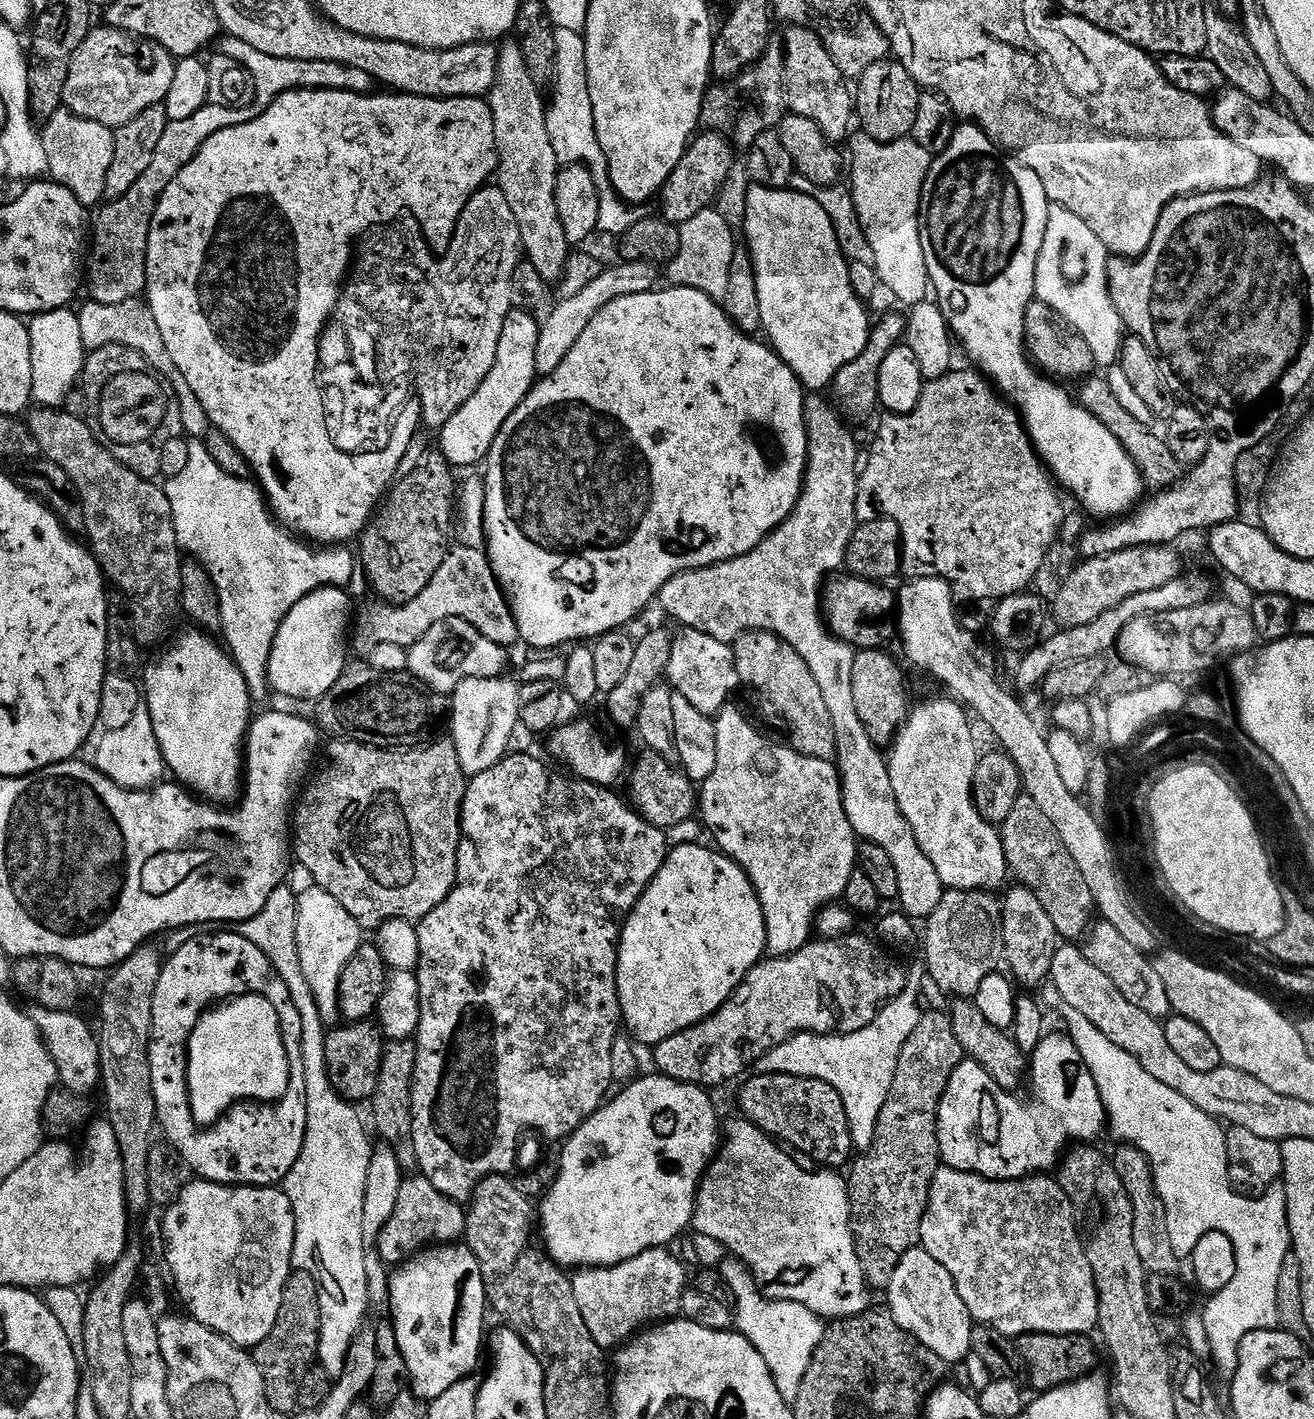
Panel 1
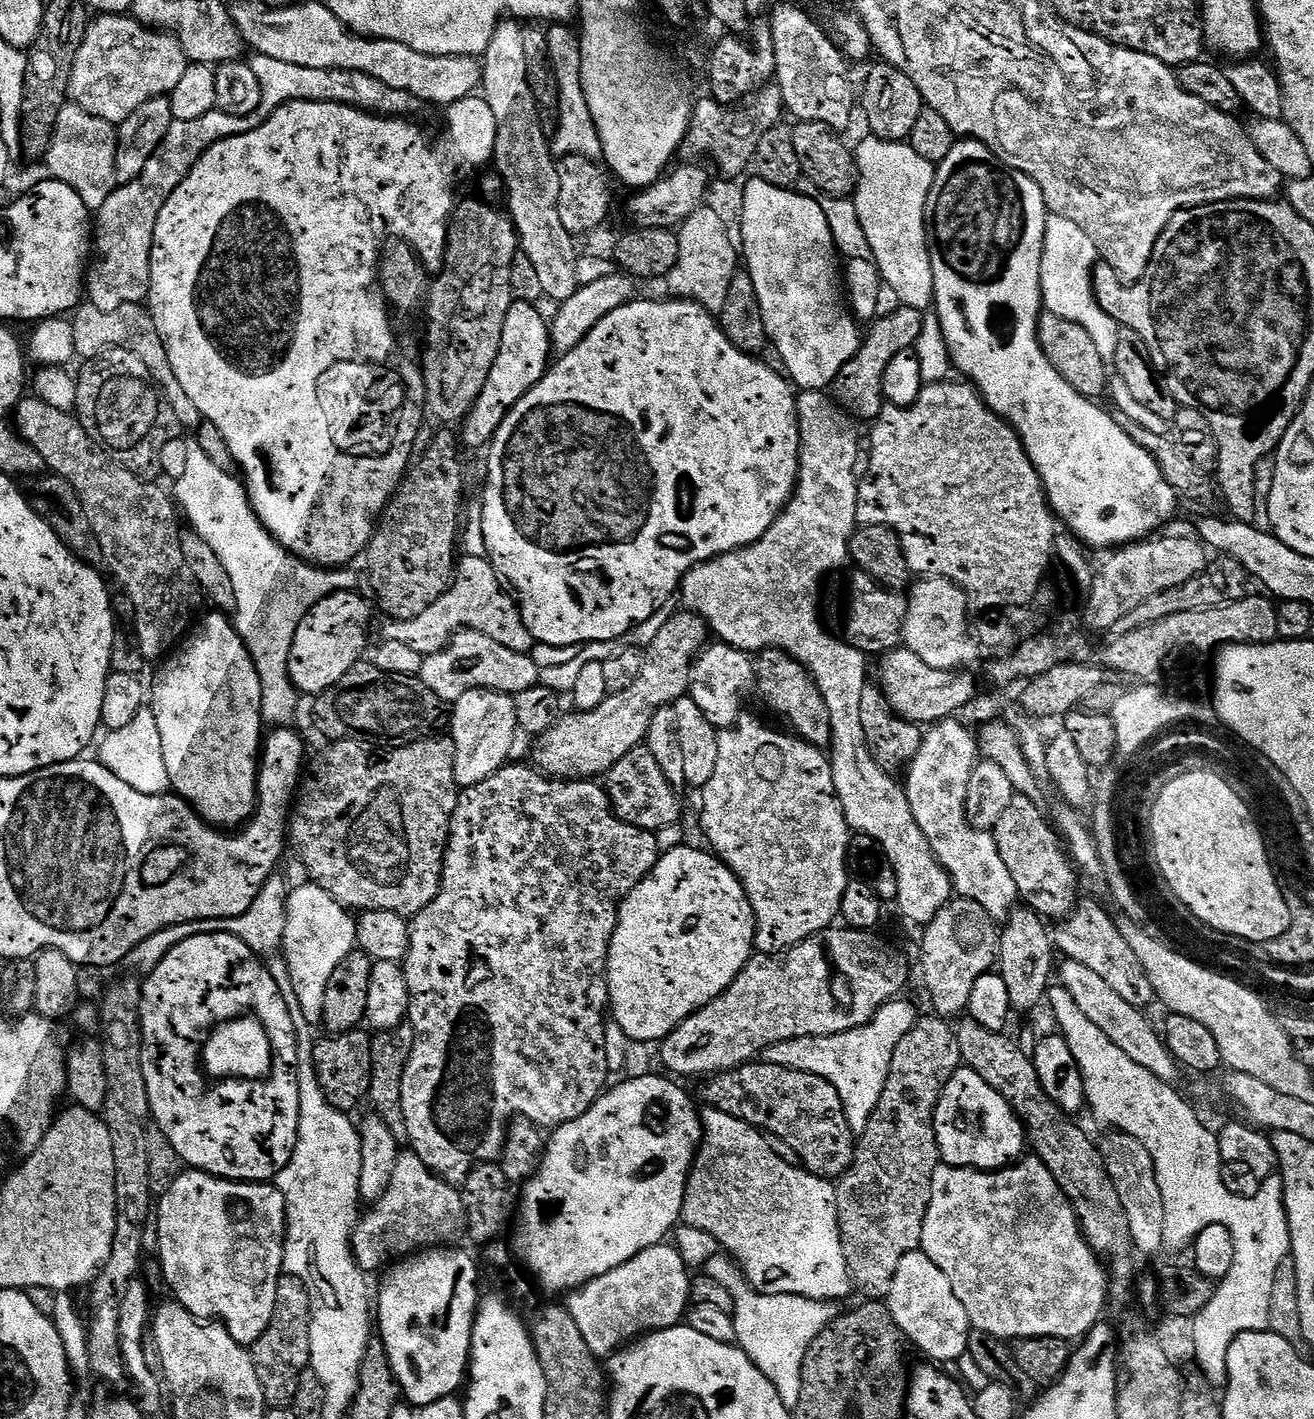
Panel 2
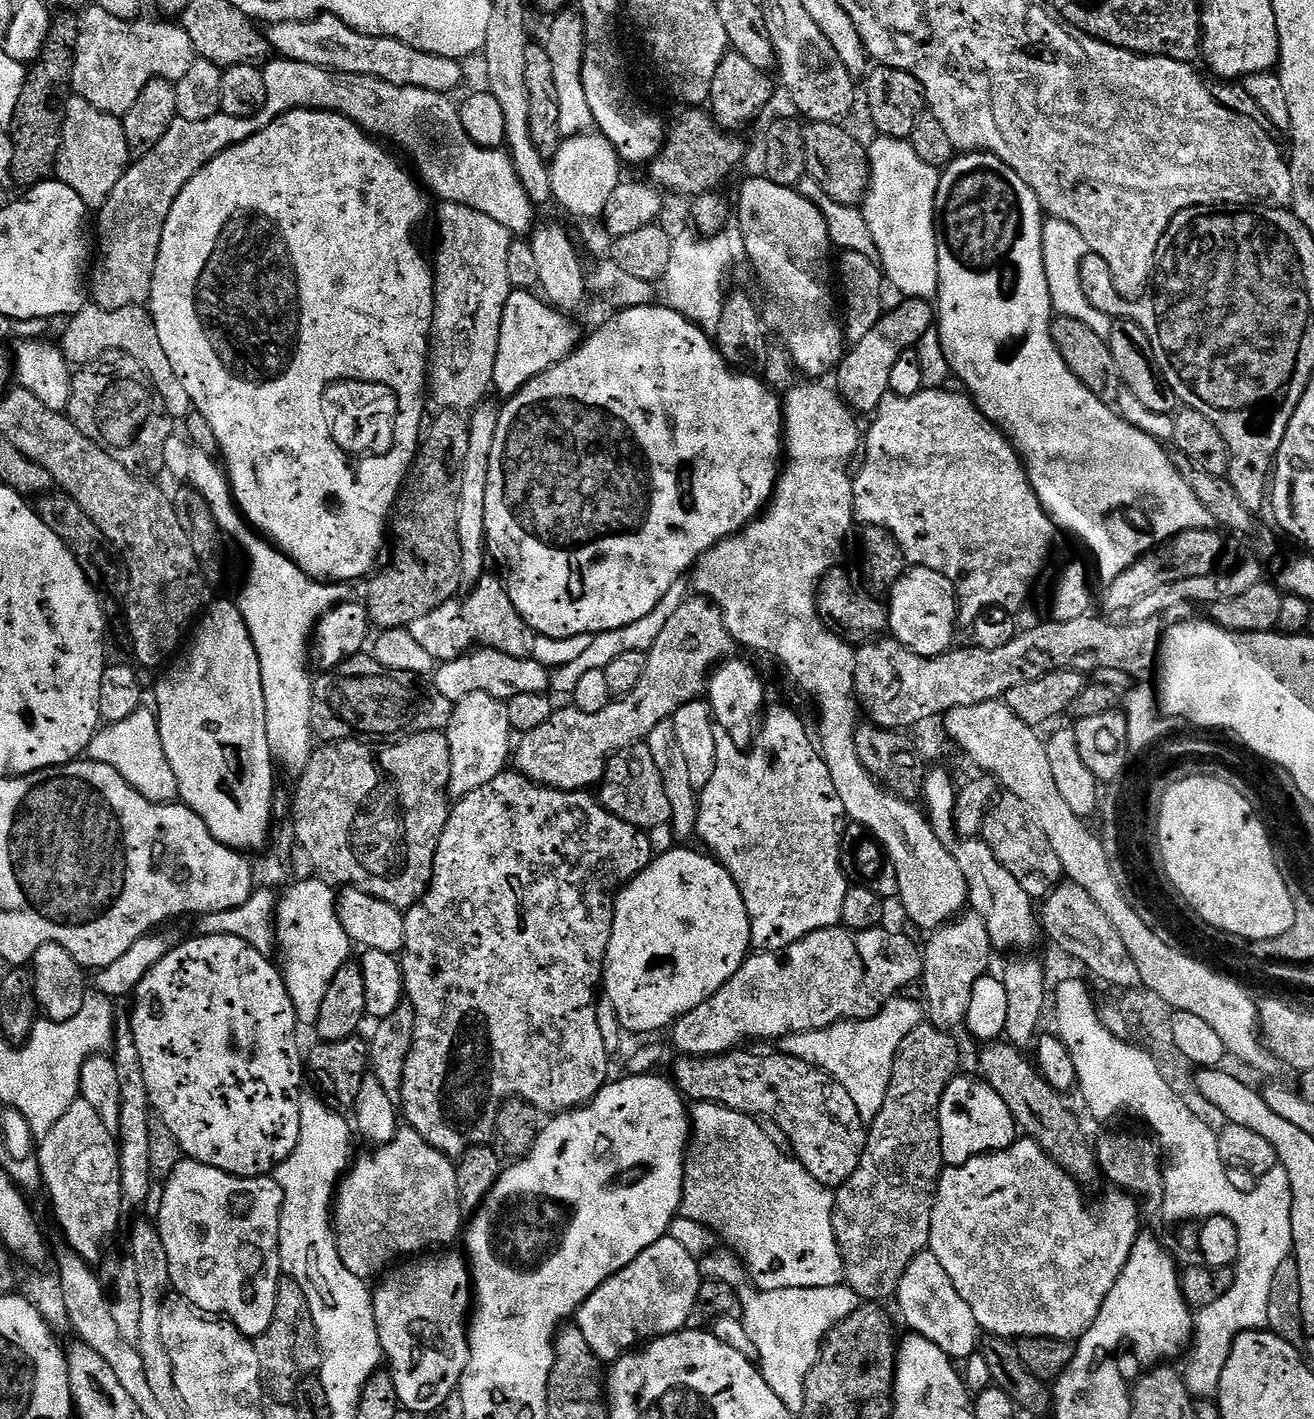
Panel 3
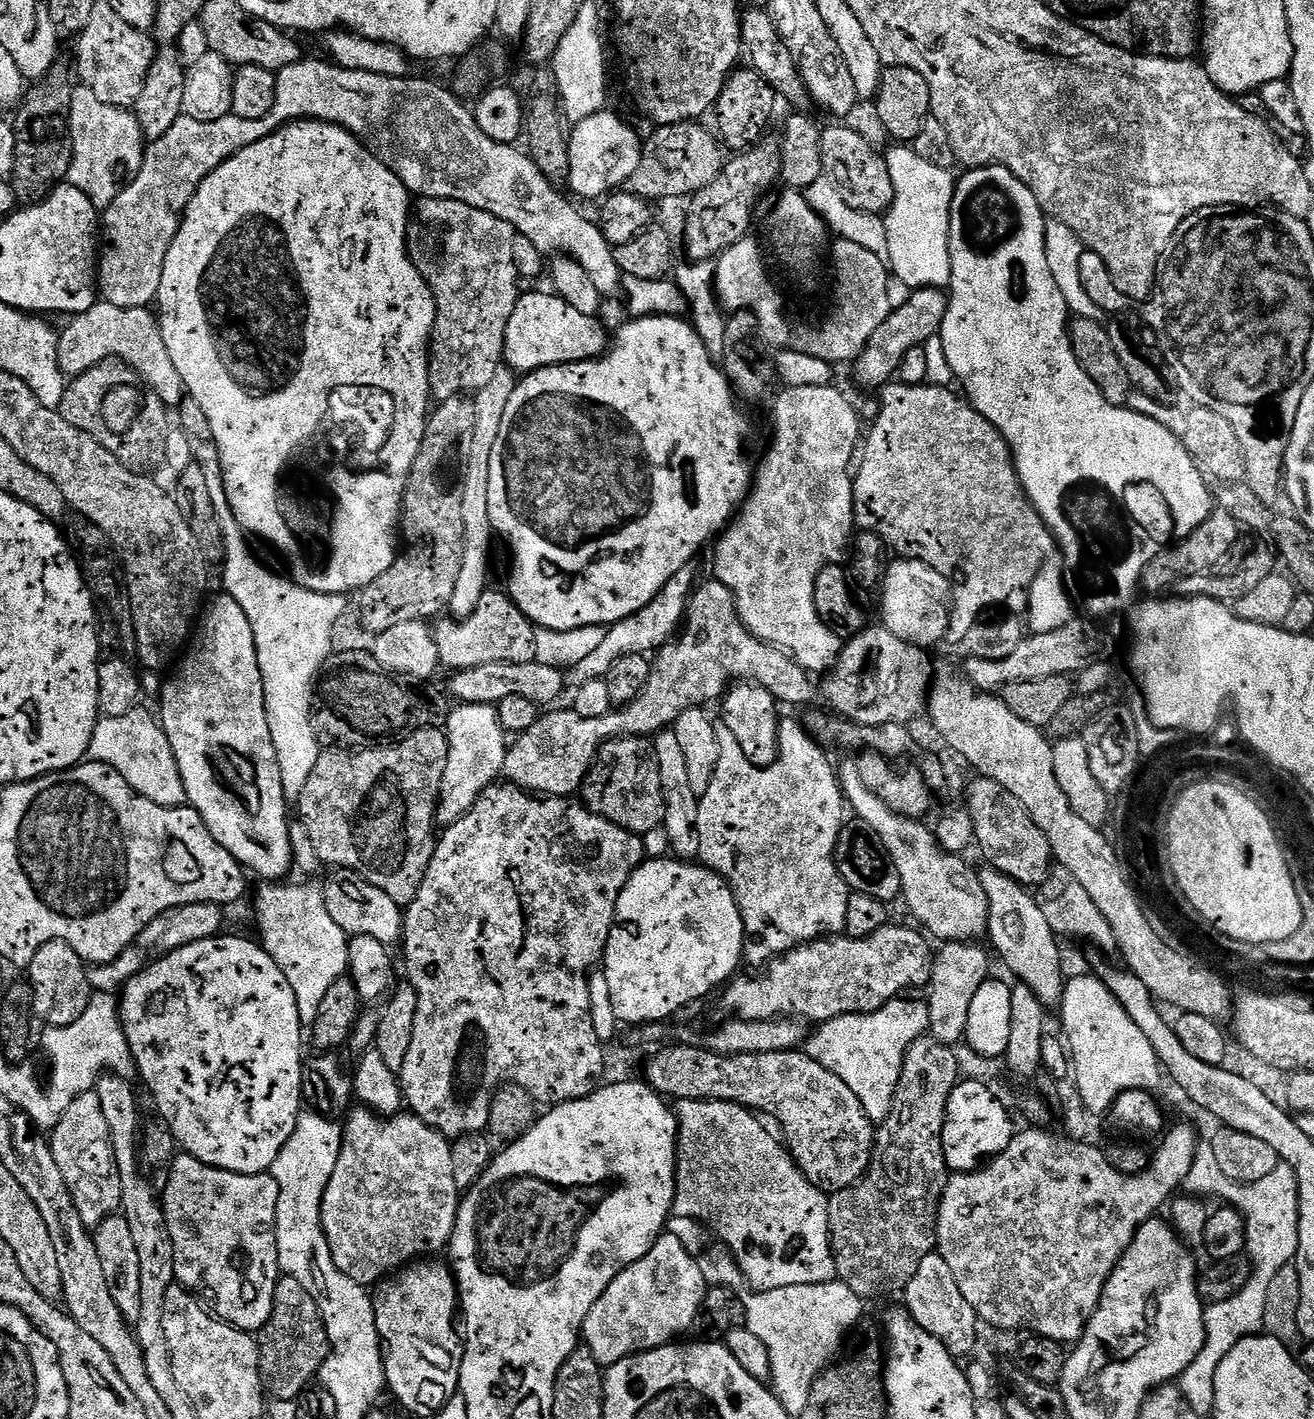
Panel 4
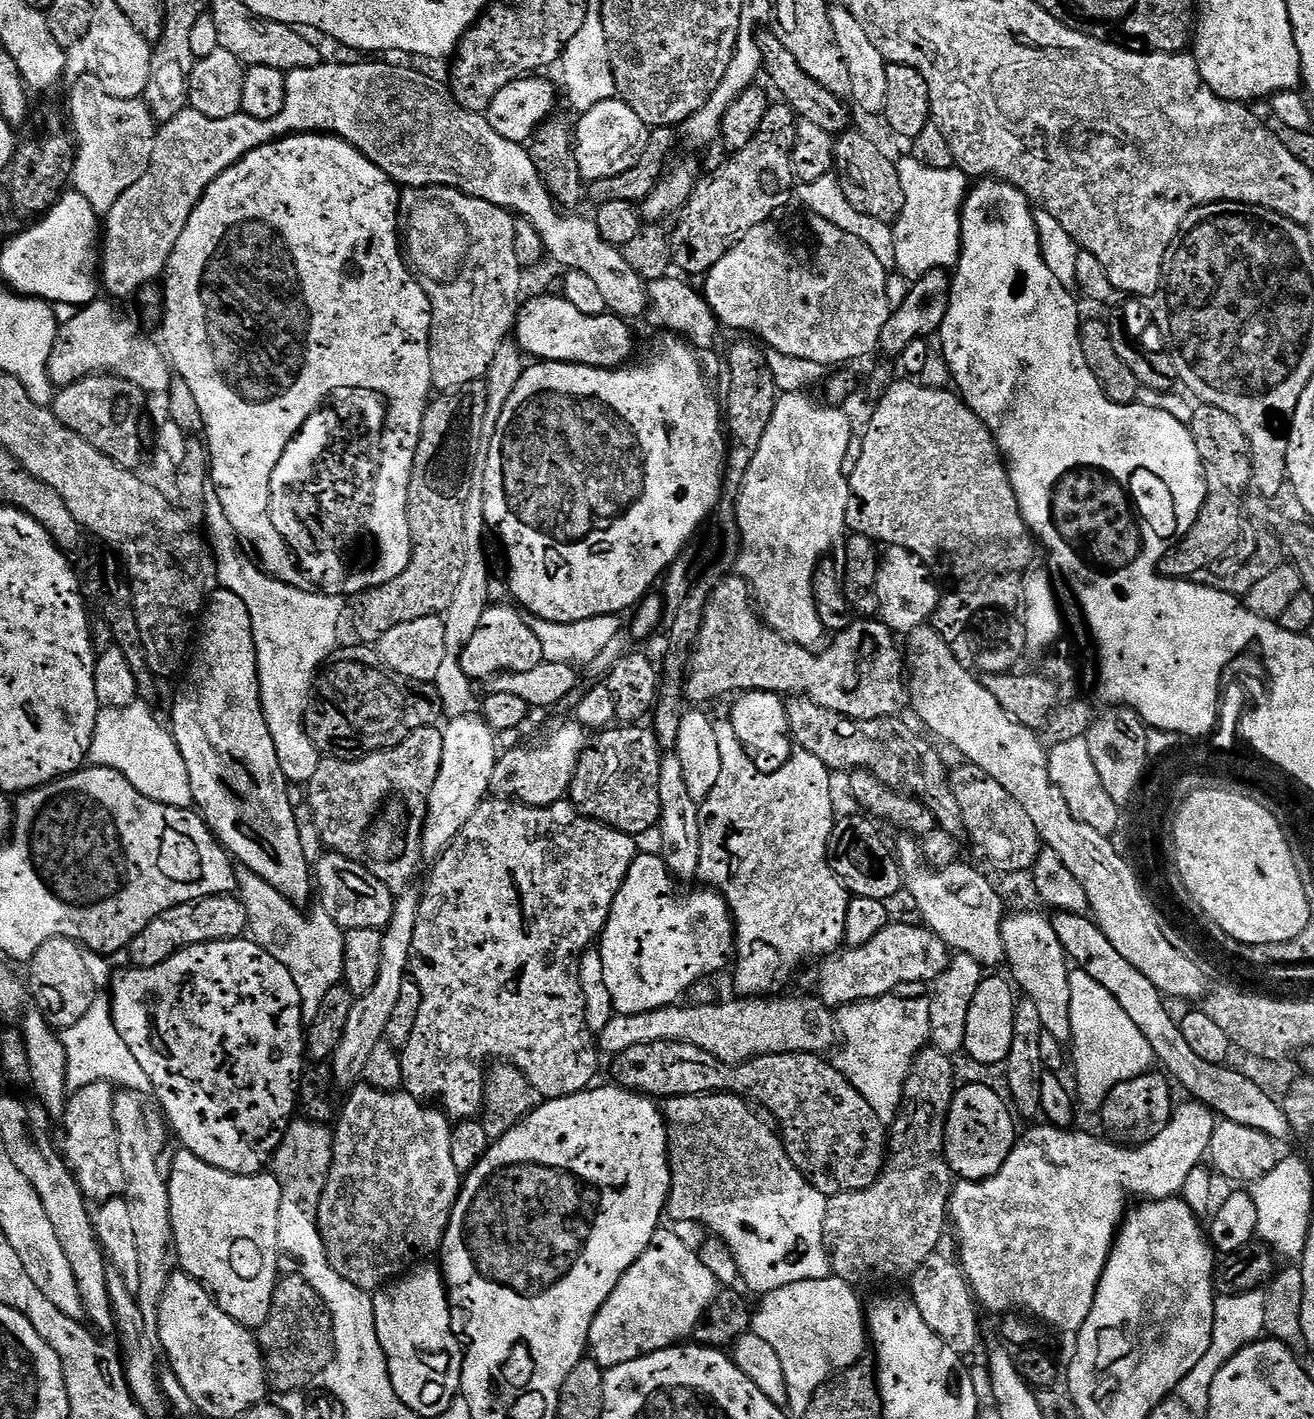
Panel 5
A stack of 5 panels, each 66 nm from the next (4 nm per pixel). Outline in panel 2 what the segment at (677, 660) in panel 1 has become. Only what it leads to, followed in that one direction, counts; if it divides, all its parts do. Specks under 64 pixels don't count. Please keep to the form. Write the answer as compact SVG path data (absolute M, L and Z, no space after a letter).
M714 642L693 660L691 668L690 695L692 700L706 714L706 718L718 730L727 730L741 719L740 707L744 695L755 683L755 663L749 653L730 647L723 642Z

